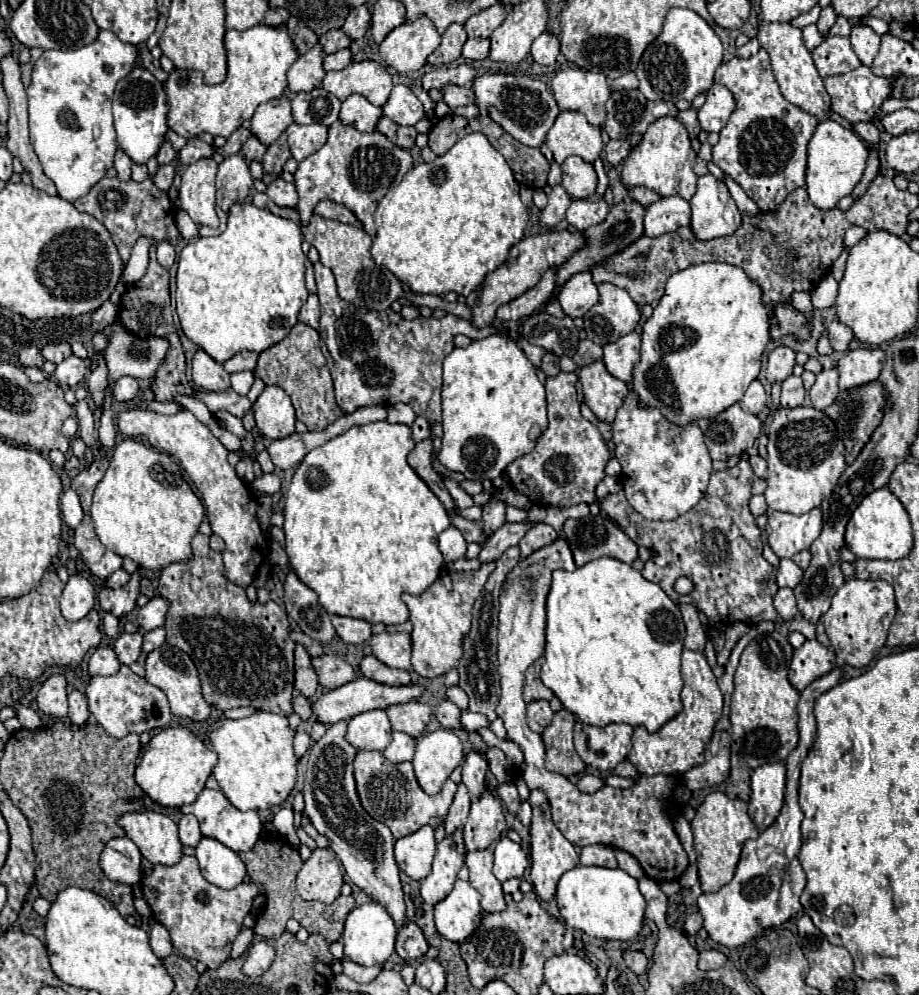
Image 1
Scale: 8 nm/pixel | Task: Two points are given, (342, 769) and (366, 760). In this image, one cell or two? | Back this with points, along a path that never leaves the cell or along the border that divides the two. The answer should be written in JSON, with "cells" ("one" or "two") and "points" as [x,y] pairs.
{"cells":"two","points":[[358,750],[354,760],[354,776],[359,799],[365,811],[371,817],[377,819],[377,821],[385,823],[393,836]]}

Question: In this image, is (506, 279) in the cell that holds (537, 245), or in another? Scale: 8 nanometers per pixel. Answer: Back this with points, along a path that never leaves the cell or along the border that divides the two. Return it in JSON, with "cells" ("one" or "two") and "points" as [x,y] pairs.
{"cells":"one","points":[[532,267]]}

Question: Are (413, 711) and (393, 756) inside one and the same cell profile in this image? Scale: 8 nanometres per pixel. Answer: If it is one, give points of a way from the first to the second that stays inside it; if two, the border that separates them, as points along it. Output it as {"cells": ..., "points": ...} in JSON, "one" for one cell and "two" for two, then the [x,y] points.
{"cells":"two","points":[[394,730],[407,733],[407,735],[414,737],[417,741]]}

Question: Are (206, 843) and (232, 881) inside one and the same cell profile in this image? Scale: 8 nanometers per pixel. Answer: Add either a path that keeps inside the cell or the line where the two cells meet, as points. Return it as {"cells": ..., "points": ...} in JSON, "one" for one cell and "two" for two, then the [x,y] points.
{"cells":"one","points":[[218,866]]}

